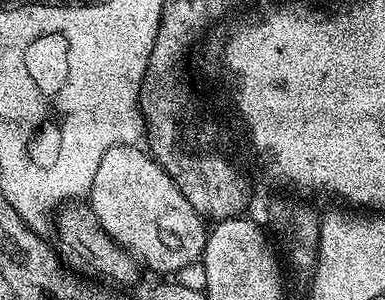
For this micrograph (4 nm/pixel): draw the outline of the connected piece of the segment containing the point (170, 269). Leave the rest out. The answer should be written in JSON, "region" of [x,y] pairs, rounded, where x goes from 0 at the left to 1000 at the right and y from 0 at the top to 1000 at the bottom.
{"region":[[[304,480],[260,527],[260,557],[249,563],[249,593],[239,593],[229,690],[249,713],[265,763],[288,787],[335,853],[348,857],[371,897],[392,893],[400,907],[452,913],[462,900],[519,867],[535,793],[540,747],[478,660],[478,647],[452,617],[452,597],[429,560],[390,517],[387,503],[345,480]]]}

